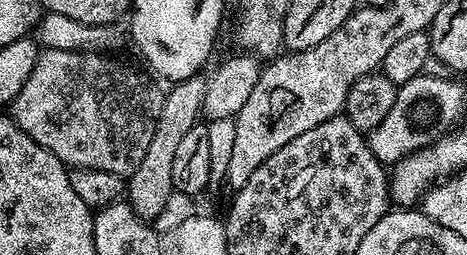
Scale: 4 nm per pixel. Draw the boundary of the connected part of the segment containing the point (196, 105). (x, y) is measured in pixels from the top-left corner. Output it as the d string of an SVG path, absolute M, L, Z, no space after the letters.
M198 75L188 77L176 82L173 90L165 93L163 111L159 111L159 119L155 123L155 135L151 135L151 144L147 152L143 154L143 160L127 181L127 201L133 206L134 212L148 223L155 222L157 216L169 205L169 200L175 197L175 190L172 181L175 154L178 152L179 143L183 135L199 123L204 107L204 91L206 78Z

